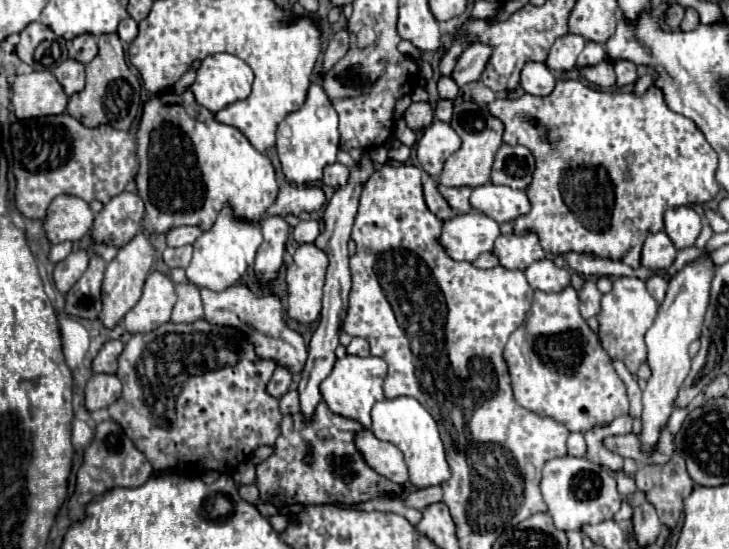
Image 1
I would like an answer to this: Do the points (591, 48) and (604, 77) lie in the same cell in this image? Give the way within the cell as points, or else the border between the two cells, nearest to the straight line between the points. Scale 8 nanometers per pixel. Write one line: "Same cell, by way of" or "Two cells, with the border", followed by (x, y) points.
Two cells, with the border (580, 70), (585, 68), (592, 68), (593, 66), (599, 65), (602, 61), (604, 61), (604, 59), (607, 58)

